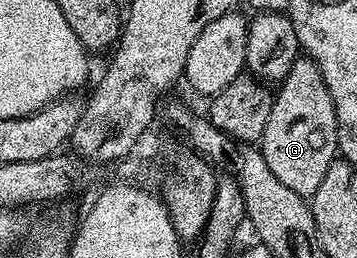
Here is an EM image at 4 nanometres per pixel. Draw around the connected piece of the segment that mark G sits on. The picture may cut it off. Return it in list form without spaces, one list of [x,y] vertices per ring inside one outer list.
[[[307,58],[296,59],[277,88],[280,89],[275,89],[270,118],[266,118],[266,130],[260,135],[258,147],[266,158],[266,166],[270,166],[278,182],[282,182],[289,190],[294,190],[294,194],[311,198],[322,183],[322,178],[326,178],[326,170],[330,170],[333,160],[338,156],[336,107],[322,78],[322,70],[318,70],[314,61]]]

